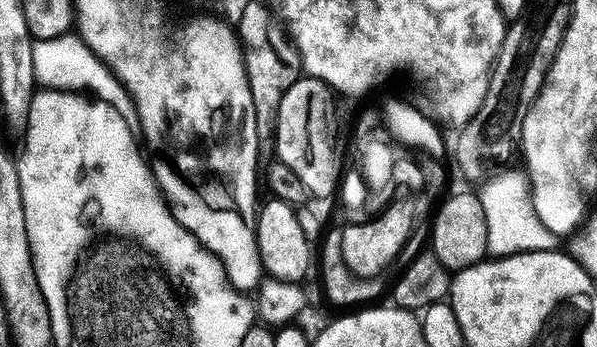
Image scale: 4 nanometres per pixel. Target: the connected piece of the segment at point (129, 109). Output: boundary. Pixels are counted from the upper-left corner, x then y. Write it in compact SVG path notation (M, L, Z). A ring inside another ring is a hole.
M68 31L59 37L36 40L32 44L32 49L33 71L35 80L40 86L64 91L86 91L115 108L125 119L125 127L129 127L132 131L139 129L137 109L133 99L127 94L127 88L115 78L111 68L84 43L82 37Z

